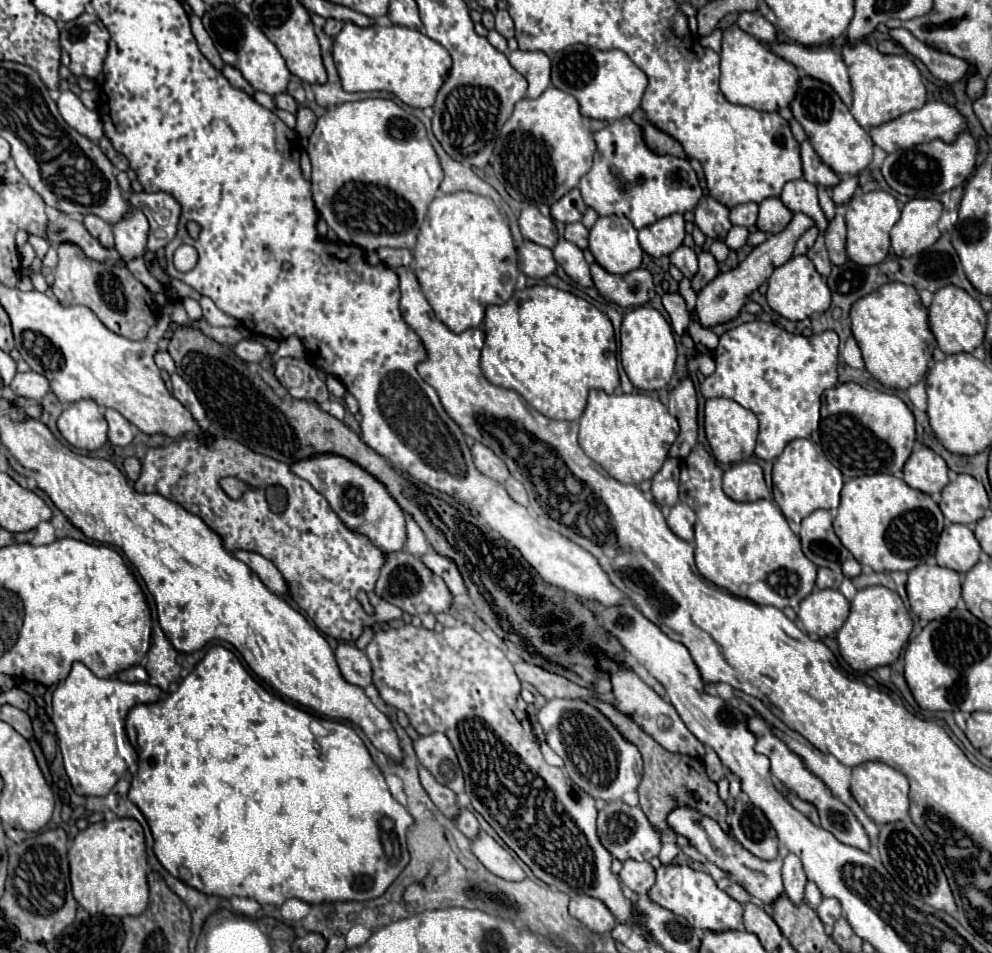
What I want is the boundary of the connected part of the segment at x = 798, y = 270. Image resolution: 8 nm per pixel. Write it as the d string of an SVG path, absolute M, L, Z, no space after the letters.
M795 256L789 262L785 262L783 266L779 266L771 274L767 284L769 284L769 290L767 290L769 306L791 322L805 320L813 314L823 314L831 306L831 290L807 256Z

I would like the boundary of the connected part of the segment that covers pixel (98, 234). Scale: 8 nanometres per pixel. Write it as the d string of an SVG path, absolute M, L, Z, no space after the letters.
M87 214L85 218L83 218L83 226L89 230L89 234L93 236L93 238L97 238L105 248L113 248L113 234L111 234L111 226L105 222L105 220L101 220L99 216L95 216L95 214Z

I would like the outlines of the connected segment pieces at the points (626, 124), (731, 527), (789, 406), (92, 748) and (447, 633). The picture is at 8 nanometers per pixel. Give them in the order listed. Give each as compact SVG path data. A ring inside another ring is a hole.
M629 116L595 132L593 138L597 144L595 162L589 174L581 178L579 190L585 204L599 216L611 216L619 210L619 206L627 204L625 216L639 230L669 214L695 210L703 192L693 166L687 160L651 152L643 140L641 126L637 126Z
M697 444L691 454L681 462L681 478L679 478L679 500L691 506L697 514L695 522L695 562L699 572L711 580L715 586L739 596L747 598L755 604L769 604L779 610L791 606L793 610L799 608L801 600L809 596L815 588L817 566L803 554L799 536L795 536L779 512L775 502L771 500L757 500L757 502L735 502L731 500L721 488L723 470L719 468L717 460Z
M745 322L719 338L717 370L701 384L705 398L731 398L759 418L755 454L775 460L791 440L809 438L819 428L819 406L825 390L837 384L839 336L833 330L809 338L791 334L775 324Z
M75 662L69 676L53 692L51 720L57 730L59 748L73 790L79 796L107 796L125 770L137 760L137 753L127 738L125 720L137 704L157 702L161 690L151 684L129 684L117 678L101 680L85 664Z
M405 624L397 630L379 630L365 652L373 666L373 684L383 702L403 710L421 736L441 732L451 740L463 768L465 792L471 798L473 808L539 880L565 894L587 894L599 898L609 906L609 910L613 910L613 916L619 922L637 922L637 916L631 912L631 900L623 896L619 878L611 874L613 858L601 842L597 842L595 800L589 796L575 798L569 776L561 768L549 766L543 760L527 714L513 706L521 690L521 680L517 678L513 664L497 646L483 640L481 634L467 624L445 628L439 634L423 626L415 628L413 624Z

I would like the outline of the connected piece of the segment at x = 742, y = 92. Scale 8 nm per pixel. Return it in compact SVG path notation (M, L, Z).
M733 24L723 32L719 86L725 98L733 104L751 106L763 112L777 112L793 102L799 86L799 70L791 62L767 50L767 46L763 46L757 38L739 30L737 24Z

